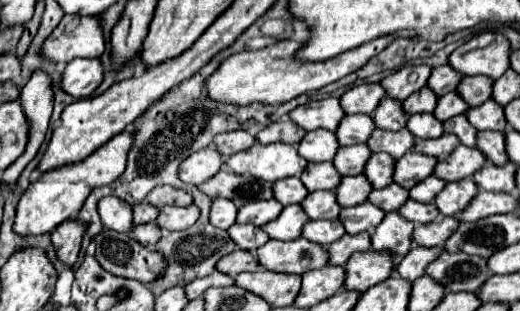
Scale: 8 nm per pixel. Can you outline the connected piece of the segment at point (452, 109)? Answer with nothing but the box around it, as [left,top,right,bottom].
[433,92,469,122]

